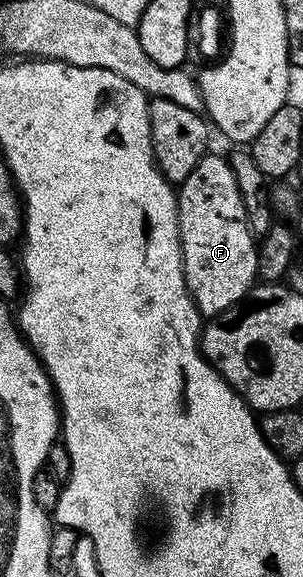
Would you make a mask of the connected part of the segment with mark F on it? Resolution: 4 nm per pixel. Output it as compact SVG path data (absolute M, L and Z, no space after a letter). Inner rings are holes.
M205 153L198 165L194 165L194 173L179 184L176 216L180 226L180 252L184 258L184 280L188 292L200 310L201 316L220 315L239 303L252 290L258 279L258 243L248 228L246 209L242 205L242 197L238 193L238 181L234 181L234 169L227 158Z

